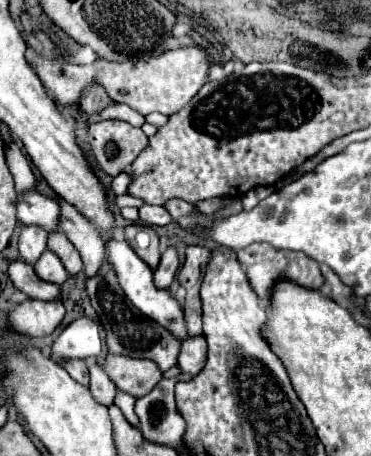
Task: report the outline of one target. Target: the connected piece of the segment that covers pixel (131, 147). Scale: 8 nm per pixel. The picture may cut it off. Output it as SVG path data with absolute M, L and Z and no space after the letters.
M103 120L87 128L87 142L99 168L115 178L117 174L129 170L131 162L139 156L149 140L141 128L121 120Z

